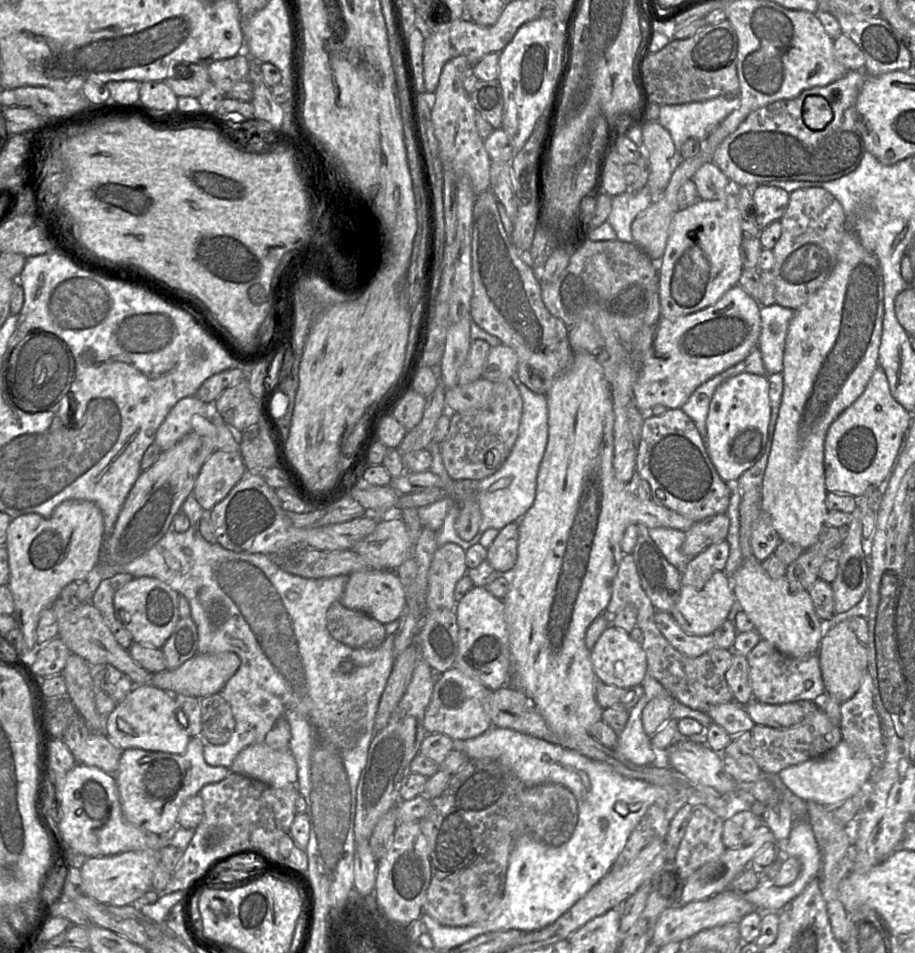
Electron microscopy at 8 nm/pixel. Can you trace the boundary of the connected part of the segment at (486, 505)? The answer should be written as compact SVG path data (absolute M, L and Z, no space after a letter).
M515 375L513 378L523 401L523 411L520 421L517 440L510 452L510 455L503 466L495 474L473 484L473 494L477 499L482 515L481 524L478 533L475 535L475 544L477 544L483 533L495 528L501 530L512 522L518 522L524 514L531 508L536 497L537 476L540 464L542 462L547 442L548 442L548 401L547 396L538 394L527 388Z

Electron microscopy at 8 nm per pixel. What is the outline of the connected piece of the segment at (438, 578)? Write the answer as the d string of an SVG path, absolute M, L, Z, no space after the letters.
M455 543L437 547L428 572L426 609L454 610L454 590L457 582L467 574L465 550Z

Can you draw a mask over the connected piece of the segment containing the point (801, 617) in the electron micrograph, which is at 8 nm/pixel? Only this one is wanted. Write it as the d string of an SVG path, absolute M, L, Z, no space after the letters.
M756 558L743 559L742 565L730 579L736 600L754 624L761 639L788 656L800 658L816 653L819 656L823 622L815 612L808 591L793 590L786 577L770 578Z

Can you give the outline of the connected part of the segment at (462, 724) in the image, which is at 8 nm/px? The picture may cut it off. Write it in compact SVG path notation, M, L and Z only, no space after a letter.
M456 667L437 674L429 703L424 713L423 726L427 734L441 733L455 743L477 737L492 727L484 709L489 689L479 681L463 674Z

